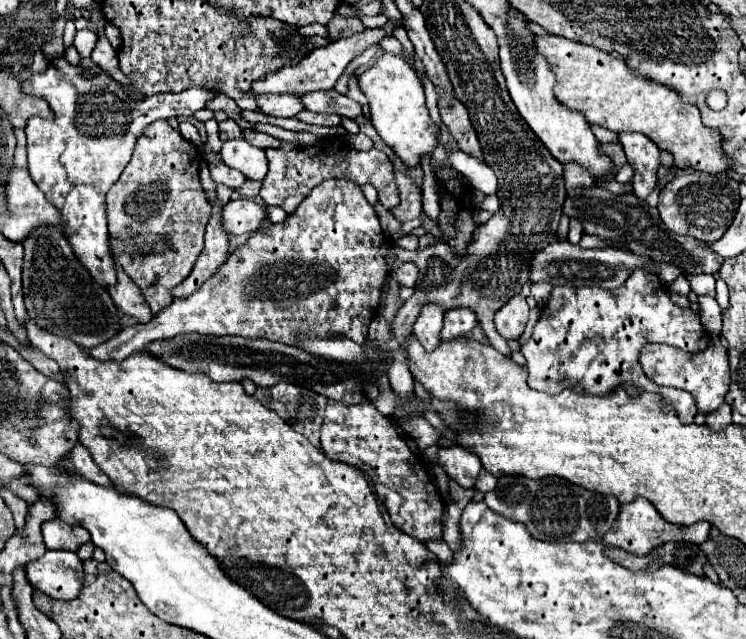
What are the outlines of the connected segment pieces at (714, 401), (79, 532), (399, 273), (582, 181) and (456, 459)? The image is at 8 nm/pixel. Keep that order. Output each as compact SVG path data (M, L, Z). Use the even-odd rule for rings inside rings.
M713 341L707 351L691 355L687 351L681 351L671 345L659 345L659 343L647 343L641 349L639 363L645 371L645 375L655 381L657 385L669 385L677 389L685 389L693 395L699 413L711 413L717 411L725 403L725 395L729 391L729 361L727 351L719 341Z
M53 519L43 525L43 539L47 549L77 551L83 543L89 541L89 531L77 525L69 525L61 519Z
M403 263L393 273L393 277L399 283L399 287L413 287L417 281L417 265L415 263Z
M565 165L565 185L567 185L567 191L571 191L575 187L591 187L595 183L591 175L579 165Z
M439 445L437 463L461 487L473 487L479 471L481 471L481 461L477 459L477 455L473 455L471 451L465 451L463 447L457 447L457 445L449 445L449 447Z

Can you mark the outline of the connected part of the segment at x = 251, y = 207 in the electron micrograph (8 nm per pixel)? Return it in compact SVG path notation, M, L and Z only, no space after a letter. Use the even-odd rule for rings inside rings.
M249 199L229 201L221 213L221 225L233 237L255 233L261 227L261 221L265 221L265 205L257 205Z

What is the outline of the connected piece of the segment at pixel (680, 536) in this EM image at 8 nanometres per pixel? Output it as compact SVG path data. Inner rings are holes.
M639 497L633 503L627 503L627 505L621 507L621 515L617 517L617 529L605 533L603 535L603 543L611 545L611 547L625 549L625 551L635 553L635 555L647 555L647 553L653 551L653 547L659 547L661 543L669 543L669 541L673 541L673 543L675 541L685 541L685 543L701 545L701 543L707 541L709 531L711 531L711 525L707 521L699 521L699 523L689 525L689 527L667 523L647 499Z

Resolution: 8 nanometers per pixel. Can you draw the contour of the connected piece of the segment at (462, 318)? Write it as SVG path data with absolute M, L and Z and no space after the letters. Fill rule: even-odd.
M453 309L445 313L445 323L441 329L441 341L449 341L453 337L463 337L477 325L477 317L469 309Z

